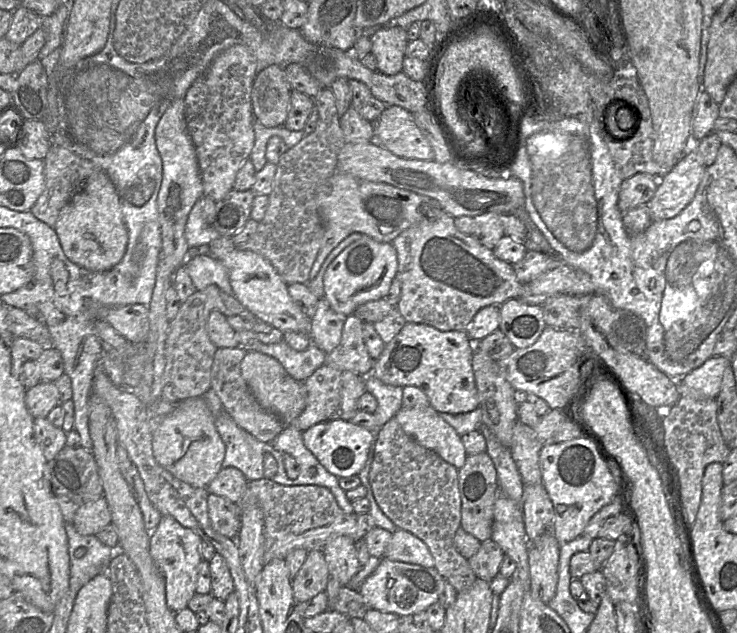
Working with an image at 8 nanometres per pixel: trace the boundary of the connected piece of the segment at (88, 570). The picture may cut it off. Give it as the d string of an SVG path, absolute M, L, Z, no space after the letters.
M64 524L70 564L69 591L78 591L97 575L106 572L115 549L102 544L96 536L80 535L72 524Z

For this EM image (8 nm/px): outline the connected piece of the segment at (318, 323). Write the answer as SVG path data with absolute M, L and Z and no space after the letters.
M320 298L311 320L311 343L326 353L334 350L340 343L345 316L337 313L328 300Z

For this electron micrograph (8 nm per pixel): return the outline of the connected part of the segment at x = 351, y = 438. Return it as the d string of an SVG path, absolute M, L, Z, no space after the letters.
M337 419L315 424L302 433L305 447L317 460L338 478L358 475L365 466L373 448L376 431L355 425L348 420Z

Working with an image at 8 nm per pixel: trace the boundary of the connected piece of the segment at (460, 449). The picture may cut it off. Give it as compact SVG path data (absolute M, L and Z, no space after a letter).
M430 405L401 408L394 416L403 431L421 446L460 469L468 457L461 436Z

